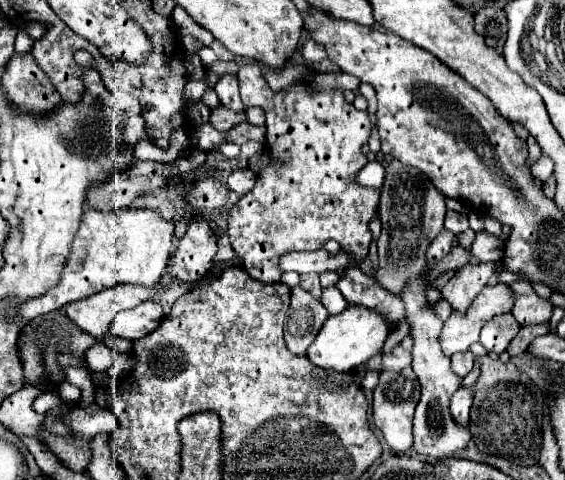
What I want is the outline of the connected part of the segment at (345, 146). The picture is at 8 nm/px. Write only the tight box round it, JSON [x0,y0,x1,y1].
[228,64,380,282]

